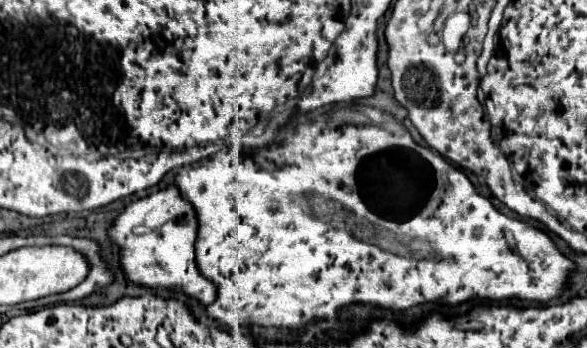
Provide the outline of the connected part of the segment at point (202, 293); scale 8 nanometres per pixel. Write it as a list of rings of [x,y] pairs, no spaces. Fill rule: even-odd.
[[[166,187],[148,197],[130,201],[112,221],[108,237],[116,247],[120,269],[126,281],[148,289],[174,289],[202,305],[210,305],[216,299],[216,285],[204,279],[196,267],[196,227],[198,223],[192,205],[182,199],[178,189]]]

